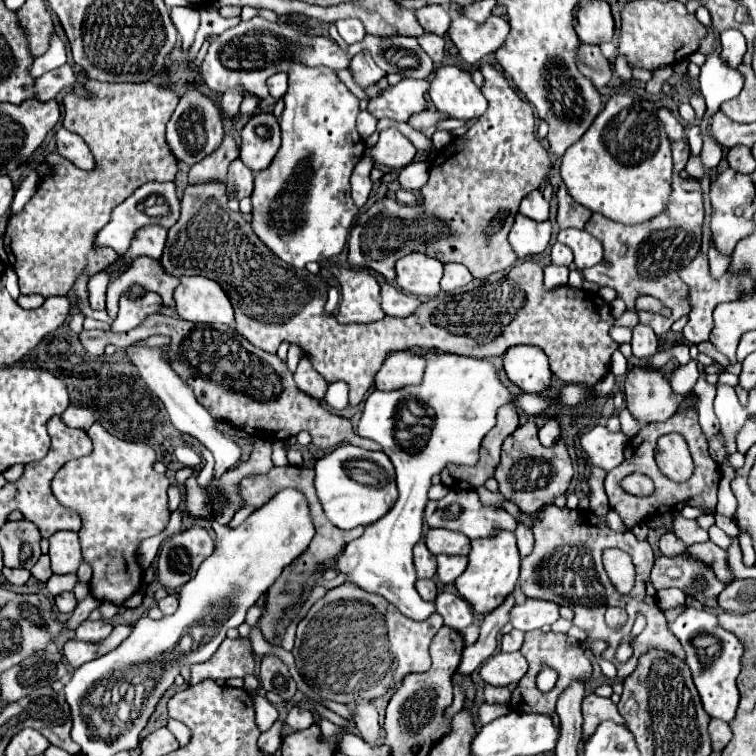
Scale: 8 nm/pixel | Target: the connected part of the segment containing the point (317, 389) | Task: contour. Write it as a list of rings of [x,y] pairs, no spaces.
[[[301,357],[297,371],[295,371],[295,383],[301,391],[313,395],[315,399],[323,399],[327,391],[327,381],[313,369],[311,361],[307,357]]]

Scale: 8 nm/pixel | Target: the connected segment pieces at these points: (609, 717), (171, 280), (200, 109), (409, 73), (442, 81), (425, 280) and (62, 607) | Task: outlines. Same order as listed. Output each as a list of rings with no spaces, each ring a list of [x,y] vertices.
[[[595,693],[587,695],[583,699],[583,741],[587,741],[595,733],[597,725],[603,721],[615,721],[625,725],[625,719],[621,717],[617,705],[611,699],[599,697]]]
[[[141,257],[141,259],[135,259],[131,269],[127,269],[119,279],[109,283],[109,287],[107,287],[107,313],[109,313],[111,319],[117,317],[117,301],[119,301],[119,297],[133,283],[143,285],[147,291],[159,293],[163,297],[163,305],[175,313],[173,291],[179,285],[180,279],[163,273],[163,269],[159,267],[159,260]]]
[[[189,89],[181,97],[171,121],[167,123],[167,143],[173,155],[185,161],[187,165],[195,165],[203,157],[211,155],[221,145],[223,137],[225,133],[223,133],[223,117],[219,105],[211,97],[203,95],[199,89]]]
[[[365,35],[359,51],[369,51],[375,63],[385,73],[399,73],[403,77],[427,79],[433,71],[433,61],[423,53],[415,37],[373,37]]]
[[[441,65],[431,81],[429,97],[437,111],[453,119],[471,121],[487,111],[487,99],[465,69]]]
[[[411,253],[397,261],[397,285],[405,293],[423,295],[423,297],[435,297],[439,295],[439,281],[443,275],[443,263],[423,255],[423,253]]]
[[[61,593],[61,595],[55,597],[55,605],[61,613],[71,613],[77,605],[77,599],[75,599],[73,593]]]

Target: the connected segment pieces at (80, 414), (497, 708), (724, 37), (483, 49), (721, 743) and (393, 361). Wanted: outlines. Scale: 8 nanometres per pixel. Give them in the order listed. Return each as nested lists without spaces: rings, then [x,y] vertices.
[[[73,405],[61,415],[61,419],[63,419],[69,427],[85,429],[85,431],[95,423],[95,415],[93,415],[89,409],[85,409],[85,407],[73,407]]]
[[[483,703],[483,705],[479,707],[479,711],[477,711],[477,717],[479,717],[481,725],[487,725],[487,723],[491,723],[493,719],[497,719],[497,717],[501,717],[501,715],[505,715],[505,713],[509,713],[509,711],[511,711],[511,705],[509,705],[509,703],[503,703],[503,705]]]
[[[727,29],[721,33],[721,57],[729,67],[733,67],[733,69],[739,67],[745,51],[747,51],[747,43],[739,31]]]
[[[453,13],[449,37],[459,49],[459,55],[465,59],[465,63],[475,65],[485,55],[497,51],[505,43],[509,31],[509,23],[497,15],[491,15],[483,25],[479,25],[467,17]]]
[[[711,719],[709,723],[709,735],[711,737],[711,745],[714,751],[721,751],[731,740],[731,728],[728,723],[719,721],[719,719]]]
[[[397,351],[391,353],[379,373],[375,375],[375,389],[379,391],[395,391],[407,385],[415,385],[421,381],[425,371],[425,359],[413,351]]]

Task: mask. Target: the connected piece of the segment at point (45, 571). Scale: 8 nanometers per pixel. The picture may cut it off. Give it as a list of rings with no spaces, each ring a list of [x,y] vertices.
[[[41,555],[39,561],[35,563],[35,567],[31,569],[31,575],[37,579],[37,581],[47,581],[53,573],[51,573],[51,567],[49,567],[49,555]]]

